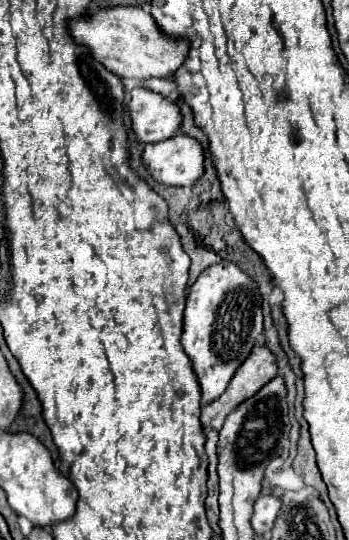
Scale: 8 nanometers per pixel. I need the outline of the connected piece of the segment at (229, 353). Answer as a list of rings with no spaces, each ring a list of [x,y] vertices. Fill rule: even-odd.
[[[234,262],[212,264],[190,286],[184,310],[182,346],[190,356],[202,386],[202,402],[216,400],[232,380],[236,368],[248,358],[262,332],[262,296],[258,284]]]

